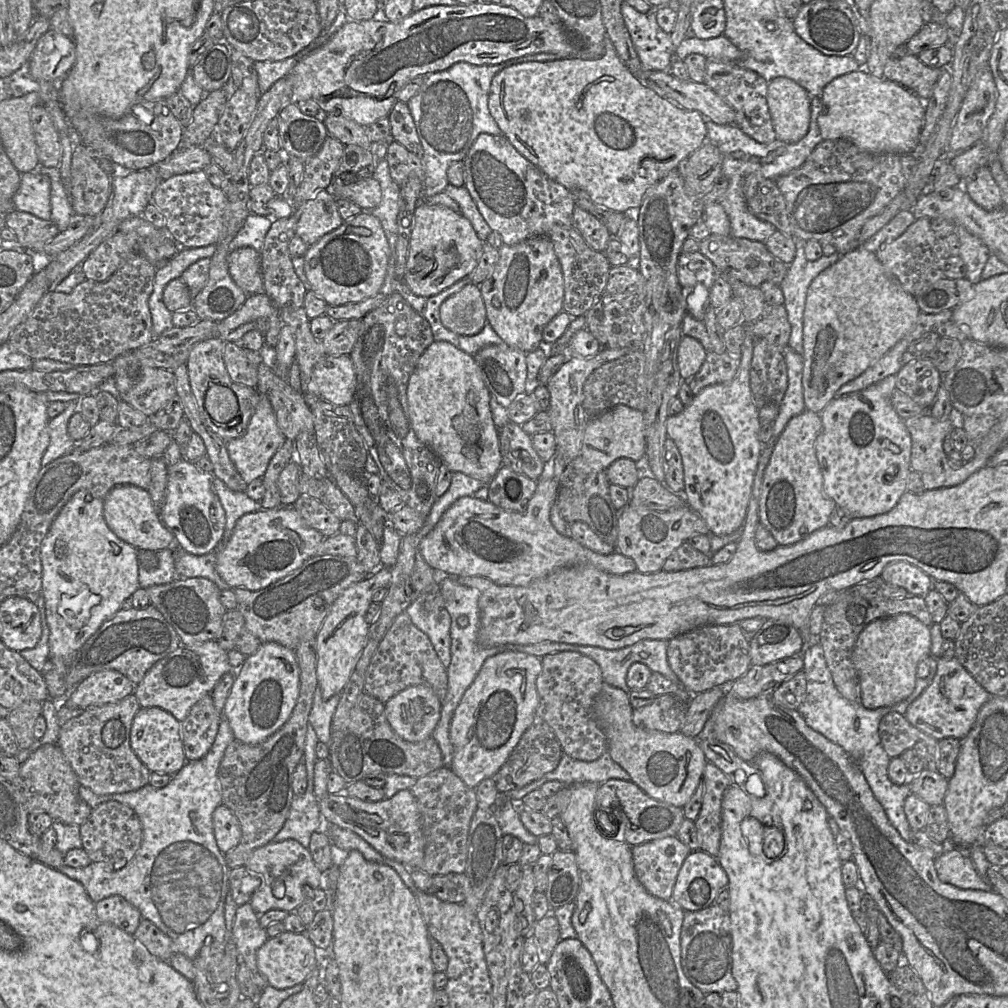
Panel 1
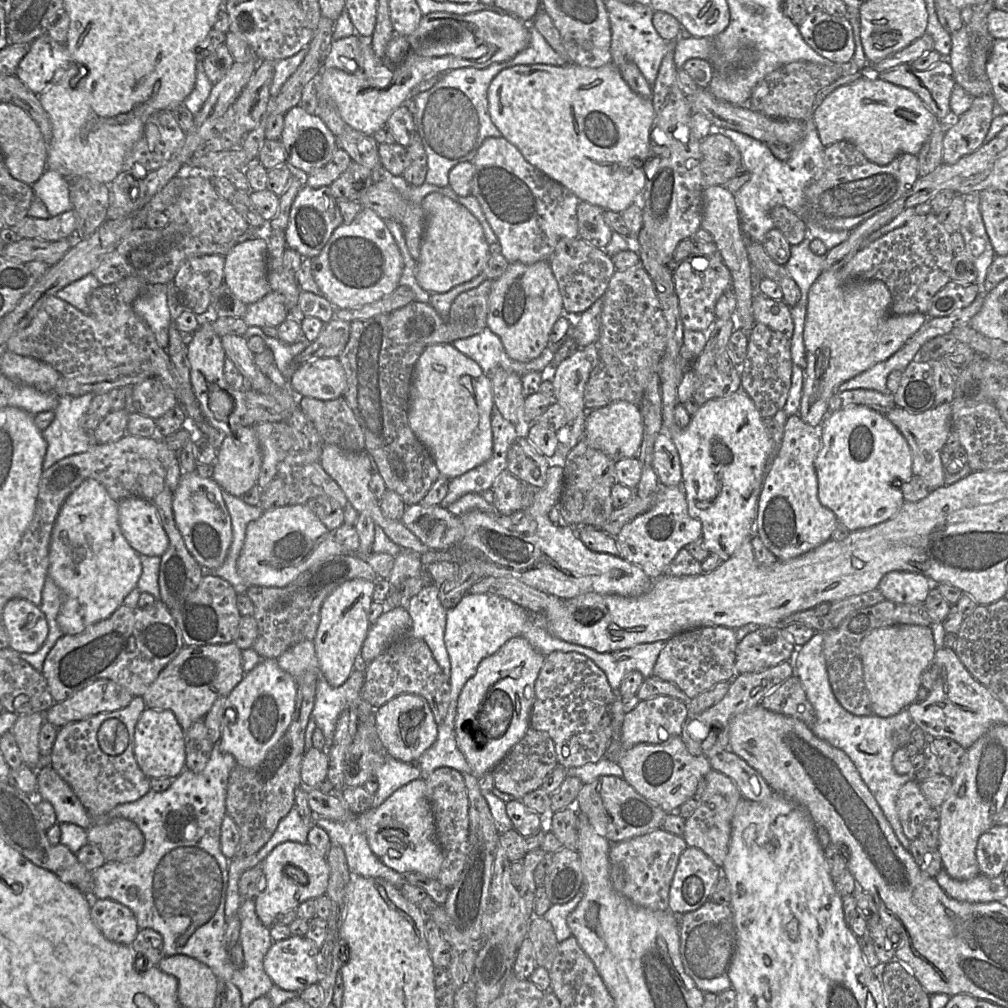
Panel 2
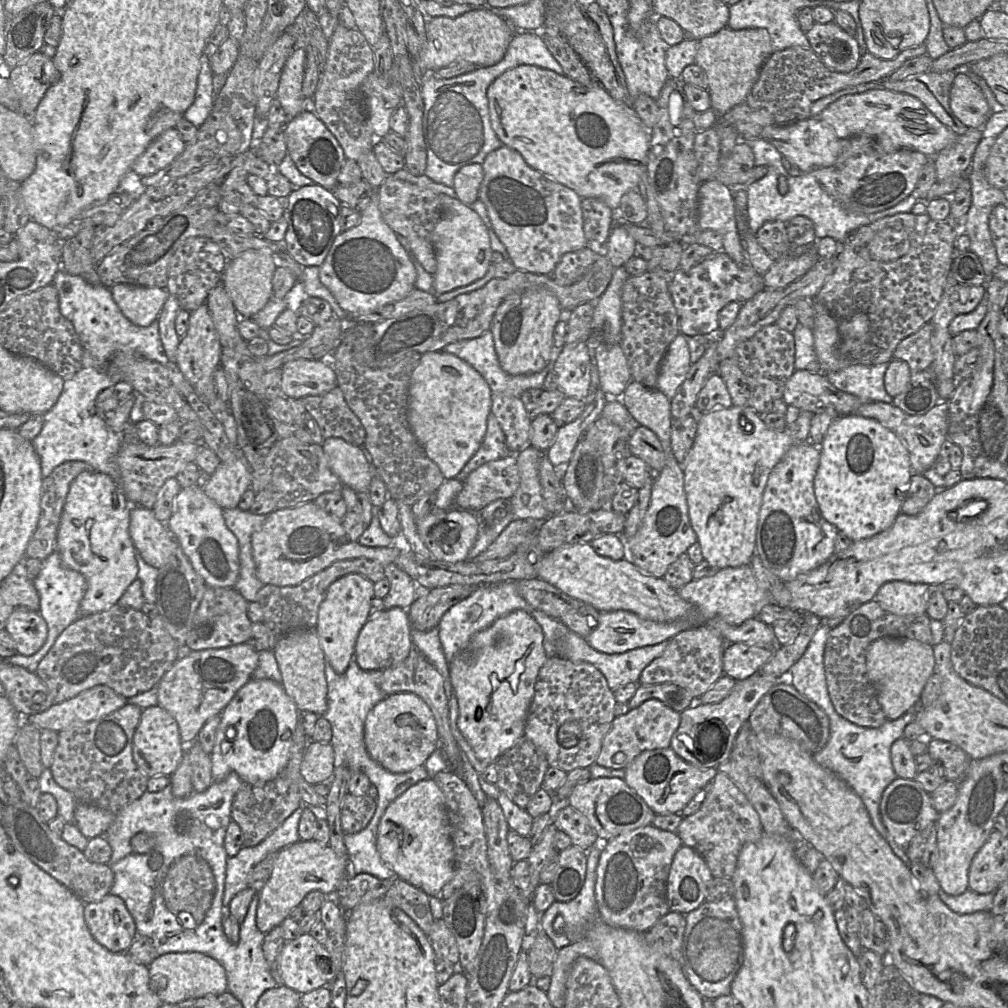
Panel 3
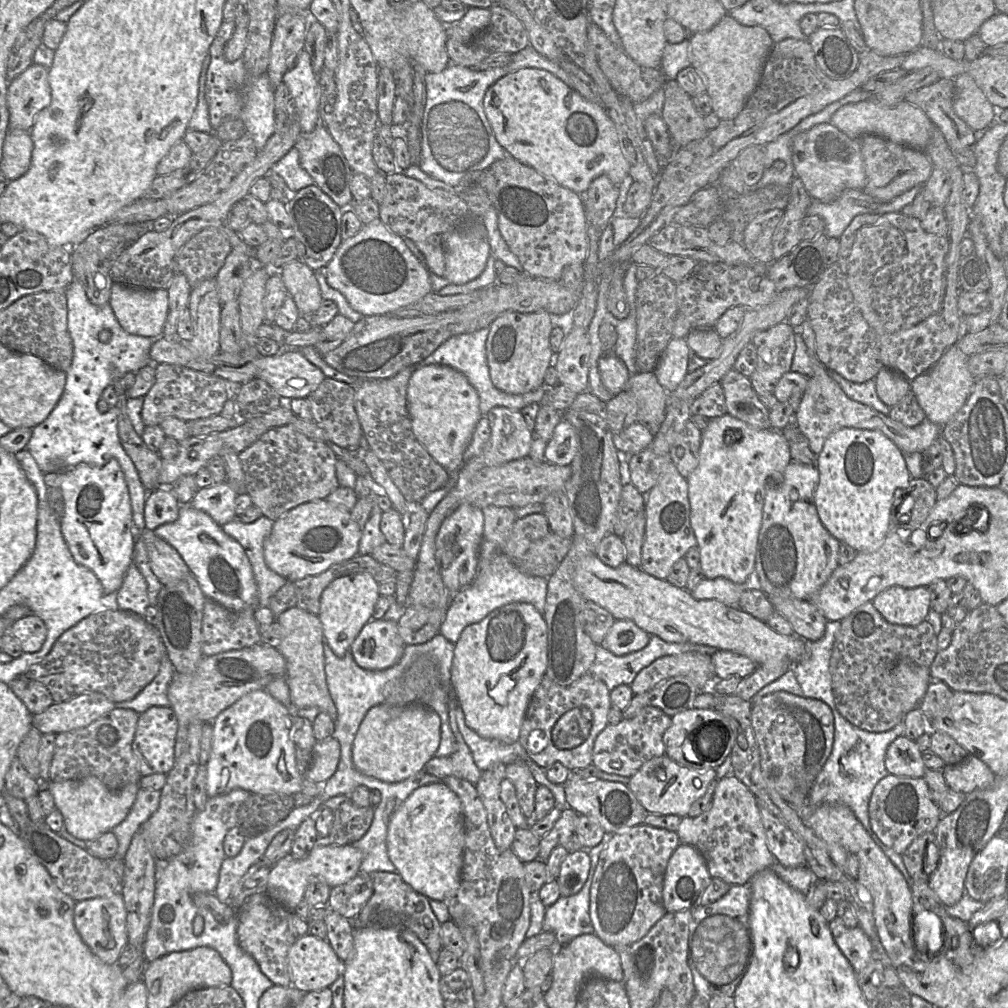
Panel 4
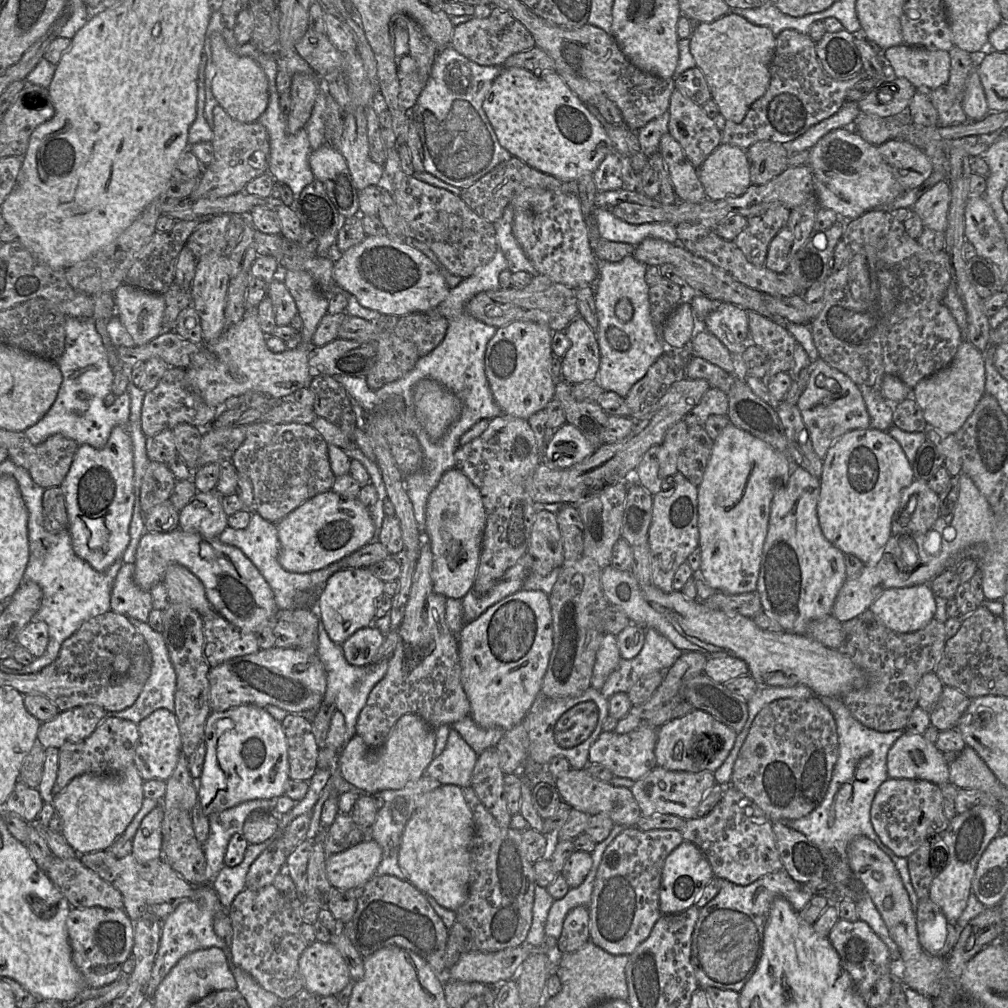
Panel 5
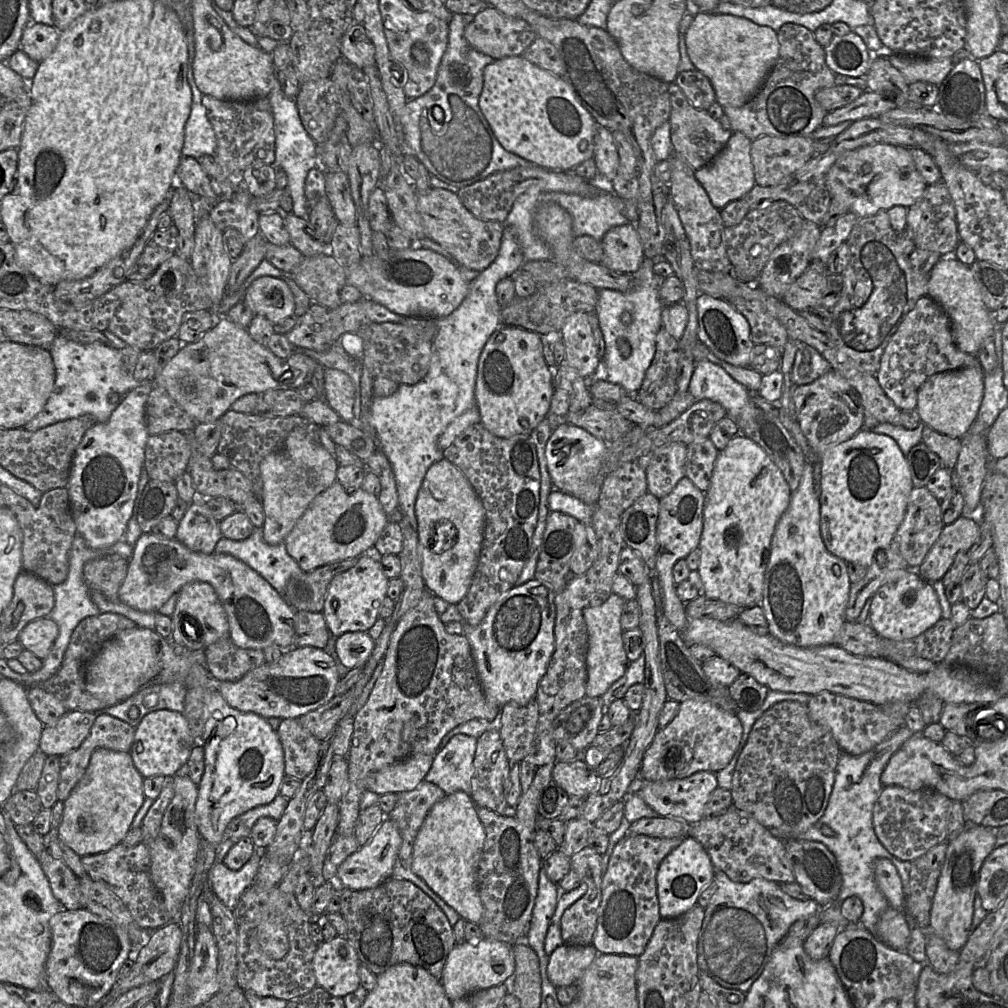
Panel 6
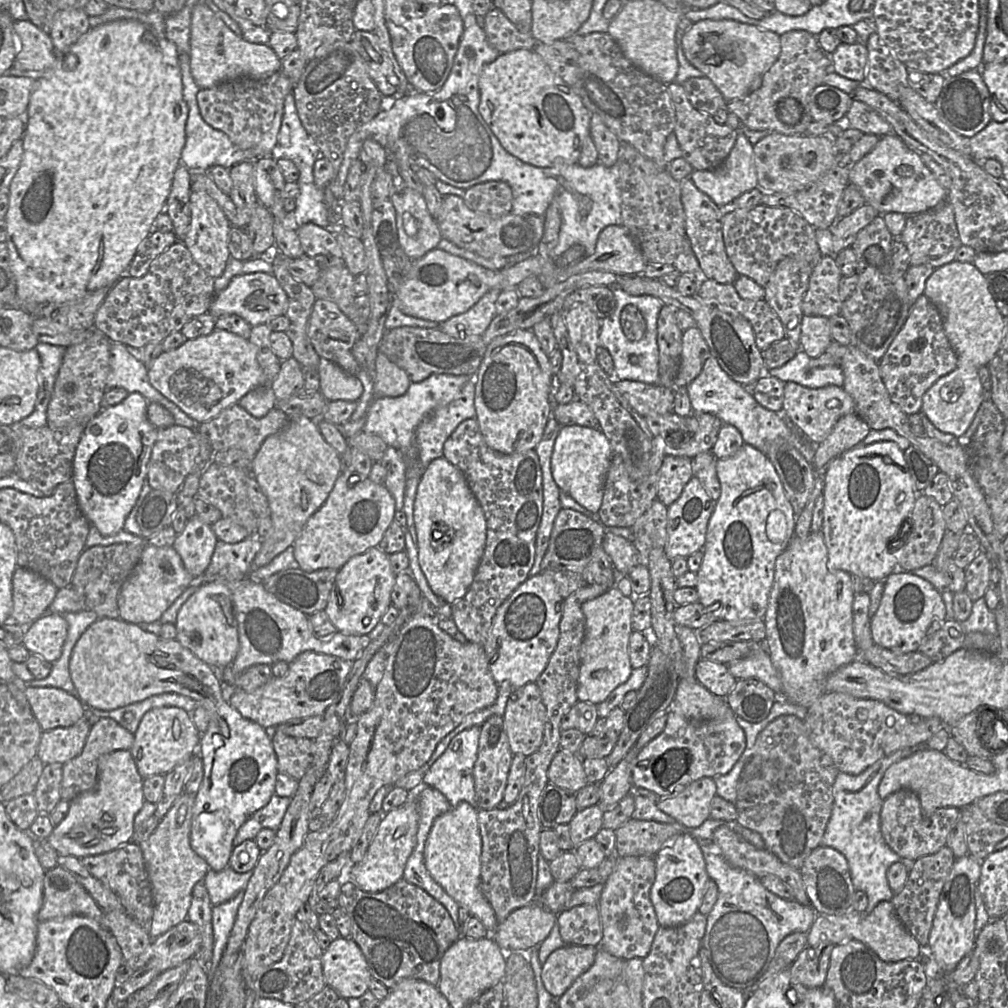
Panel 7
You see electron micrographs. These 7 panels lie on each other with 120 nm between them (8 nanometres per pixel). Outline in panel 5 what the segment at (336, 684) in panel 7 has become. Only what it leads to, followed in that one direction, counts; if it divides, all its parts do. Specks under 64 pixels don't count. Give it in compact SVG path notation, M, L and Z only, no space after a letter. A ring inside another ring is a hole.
M275 646L210 668L208 681L211 712L223 712L241 705L260 708L272 705L297 714L318 706L326 691L326 673L317 653Z

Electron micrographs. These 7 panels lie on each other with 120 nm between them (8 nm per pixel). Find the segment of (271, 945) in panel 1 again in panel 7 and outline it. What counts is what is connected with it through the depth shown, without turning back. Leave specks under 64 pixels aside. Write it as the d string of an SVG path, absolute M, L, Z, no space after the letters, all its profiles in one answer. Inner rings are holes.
M341 936L331 941L329 947L323 952L322 970L325 984L331 987L339 996L358 998L369 990L369 983L372 979L365 957L359 946L351 938Z

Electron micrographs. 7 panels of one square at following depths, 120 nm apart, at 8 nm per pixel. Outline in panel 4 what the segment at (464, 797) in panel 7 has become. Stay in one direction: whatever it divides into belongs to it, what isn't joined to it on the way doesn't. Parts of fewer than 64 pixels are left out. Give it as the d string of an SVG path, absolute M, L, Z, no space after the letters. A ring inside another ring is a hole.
M455 700L448 703L449 726L455 737L455 750L451 755L446 757L432 757L422 770L439 779L455 776L475 785L482 771L475 764L472 752L458 729L454 706Z

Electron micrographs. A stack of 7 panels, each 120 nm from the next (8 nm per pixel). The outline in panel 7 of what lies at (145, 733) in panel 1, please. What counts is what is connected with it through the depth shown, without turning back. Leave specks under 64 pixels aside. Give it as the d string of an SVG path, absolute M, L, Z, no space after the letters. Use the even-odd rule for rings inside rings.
M159 707L147 711L134 733L134 742L129 749L135 761L138 773L145 779L155 774L165 775L176 765L197 754L201 733L197 730L190 713L179 707Z

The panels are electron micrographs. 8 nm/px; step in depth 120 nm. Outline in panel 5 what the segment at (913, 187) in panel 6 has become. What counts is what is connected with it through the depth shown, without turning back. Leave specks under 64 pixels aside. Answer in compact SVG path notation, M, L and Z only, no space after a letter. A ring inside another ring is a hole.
M850 127L830 131L809 152L807 165L812 171L818 204L820 207L833 210L843 220L854 220L865 212L890 203L904 192L877 146L866 142Z

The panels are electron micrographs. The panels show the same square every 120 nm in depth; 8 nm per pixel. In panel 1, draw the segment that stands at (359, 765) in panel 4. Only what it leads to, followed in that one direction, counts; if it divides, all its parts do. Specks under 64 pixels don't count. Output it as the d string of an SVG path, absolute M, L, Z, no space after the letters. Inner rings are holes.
M412 685L393 695L384 705L392 730L403 740L419 742L431 736L442 702L431 688Z

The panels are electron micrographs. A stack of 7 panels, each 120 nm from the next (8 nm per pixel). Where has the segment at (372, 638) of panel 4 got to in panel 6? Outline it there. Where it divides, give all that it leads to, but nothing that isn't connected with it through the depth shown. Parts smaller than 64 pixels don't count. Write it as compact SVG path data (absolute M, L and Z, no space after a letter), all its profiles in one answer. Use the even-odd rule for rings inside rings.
M346 632L335 640L335 651L341 663L348 669L363 665L374 647L367 632Z

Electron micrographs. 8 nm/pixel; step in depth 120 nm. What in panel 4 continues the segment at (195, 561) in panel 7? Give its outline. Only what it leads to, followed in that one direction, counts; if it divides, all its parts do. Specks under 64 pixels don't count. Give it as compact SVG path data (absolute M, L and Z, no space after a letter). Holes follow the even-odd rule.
M227 481L214 483L210 487L198 488L189 504L207 513L218 525L222 526L236 516L234 502L237 495L238 493Z

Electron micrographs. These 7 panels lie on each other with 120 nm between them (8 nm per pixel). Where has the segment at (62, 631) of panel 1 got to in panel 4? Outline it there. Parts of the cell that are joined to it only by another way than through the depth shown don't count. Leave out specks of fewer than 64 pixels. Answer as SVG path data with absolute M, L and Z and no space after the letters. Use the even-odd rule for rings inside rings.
M116 459L103 466L81 462L65 471L46 473L44 480L49 489L56 489L62 496L61 531L74 560L92 571L99 579L105 593L117 593L125 573L133 563L136 529L132 520L132 508L124 474Z

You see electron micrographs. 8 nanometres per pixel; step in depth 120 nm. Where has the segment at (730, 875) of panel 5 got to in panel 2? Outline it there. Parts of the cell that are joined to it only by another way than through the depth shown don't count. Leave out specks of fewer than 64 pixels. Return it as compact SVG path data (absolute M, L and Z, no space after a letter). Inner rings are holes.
M711 769L705 776L706 788L699 806L685 821L683 839L689 847L703 851L720 868L725 863L731 840L732 819L742 795L736 783L728 776Z

